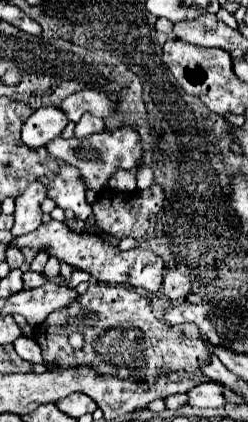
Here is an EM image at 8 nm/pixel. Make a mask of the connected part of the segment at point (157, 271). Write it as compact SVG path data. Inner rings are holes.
M50 221L42 223L36 231L30 235L22 235L16 239L18 247L30 247L34 251L40 251L42 247L48 247L48 255L66 261L72 267L78 267L86 273L90 273L96 281L102 283L114 283L114 285L132 285L132 287L142 287L146 291L158 291L162 287L162 275L164 275L164 263L158 255L152 251L134 247L128 251L120 251L116 245L104 241L100 235L92 233L76 233L66 227L62 221Z

